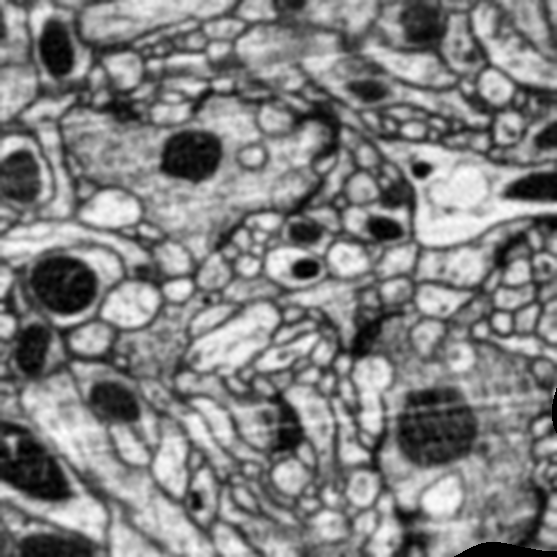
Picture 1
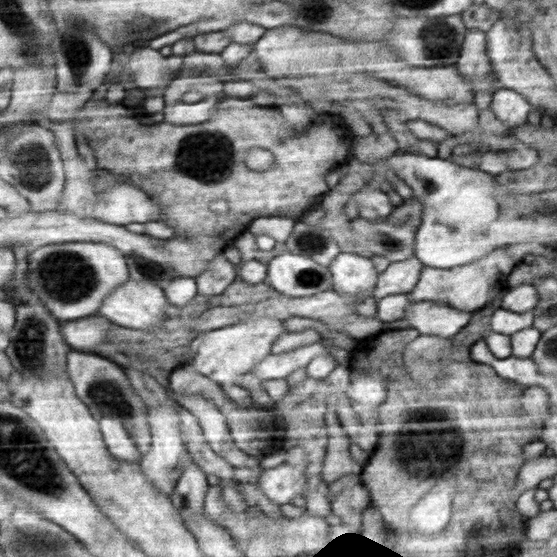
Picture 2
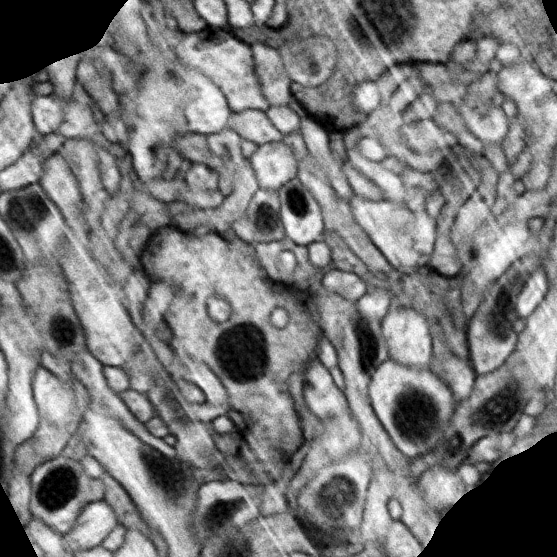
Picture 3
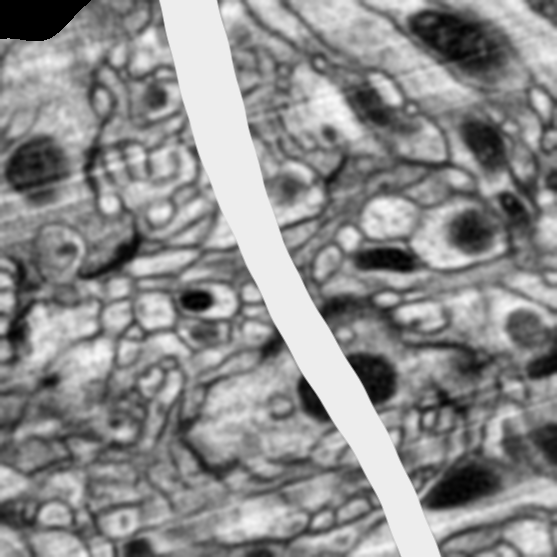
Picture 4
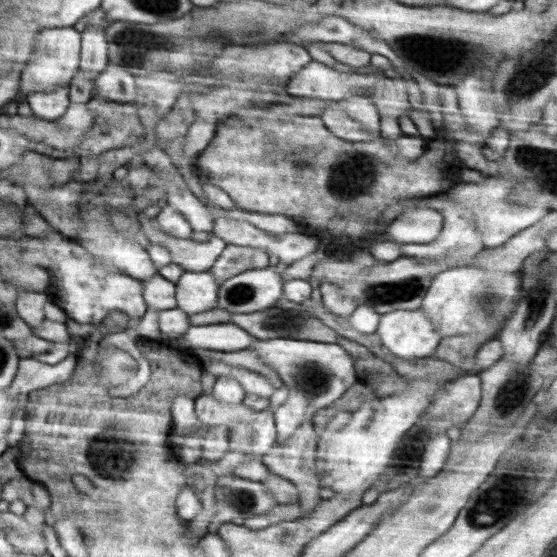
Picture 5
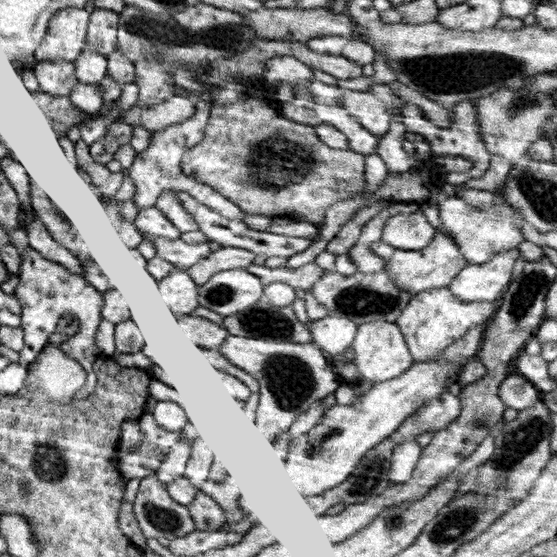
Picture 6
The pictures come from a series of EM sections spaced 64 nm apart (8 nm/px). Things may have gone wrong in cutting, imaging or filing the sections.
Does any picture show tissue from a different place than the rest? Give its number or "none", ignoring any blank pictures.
none

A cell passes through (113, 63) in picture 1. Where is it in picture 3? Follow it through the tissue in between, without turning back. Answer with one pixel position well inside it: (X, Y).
(194, 438)

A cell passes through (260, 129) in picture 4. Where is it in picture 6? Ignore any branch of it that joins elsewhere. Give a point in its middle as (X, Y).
(224, 493)

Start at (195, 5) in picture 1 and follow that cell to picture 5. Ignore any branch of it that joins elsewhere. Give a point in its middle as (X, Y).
(442, 43)

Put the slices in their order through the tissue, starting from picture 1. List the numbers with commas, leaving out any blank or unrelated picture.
1, 2, 3, 4, 5, 6

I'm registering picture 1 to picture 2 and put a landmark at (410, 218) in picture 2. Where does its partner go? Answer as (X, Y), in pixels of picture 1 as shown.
(403, 202)

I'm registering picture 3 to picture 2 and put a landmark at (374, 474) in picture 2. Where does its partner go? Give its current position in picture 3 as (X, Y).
(436, 50)

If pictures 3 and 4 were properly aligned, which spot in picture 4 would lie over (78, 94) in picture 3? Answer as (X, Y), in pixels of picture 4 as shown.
(45, 475)

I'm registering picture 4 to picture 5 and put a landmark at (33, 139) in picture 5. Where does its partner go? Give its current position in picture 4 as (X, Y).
(32, 486)

